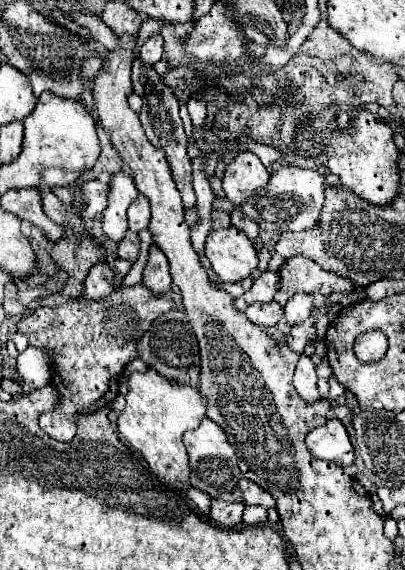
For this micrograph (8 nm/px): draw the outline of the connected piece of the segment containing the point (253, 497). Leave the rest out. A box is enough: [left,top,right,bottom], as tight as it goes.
[238,477,276,509]

